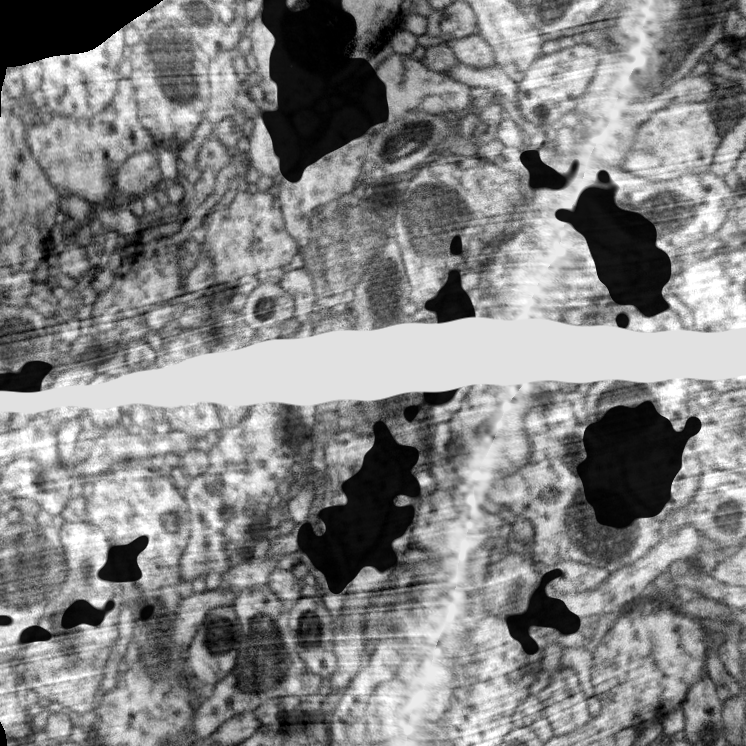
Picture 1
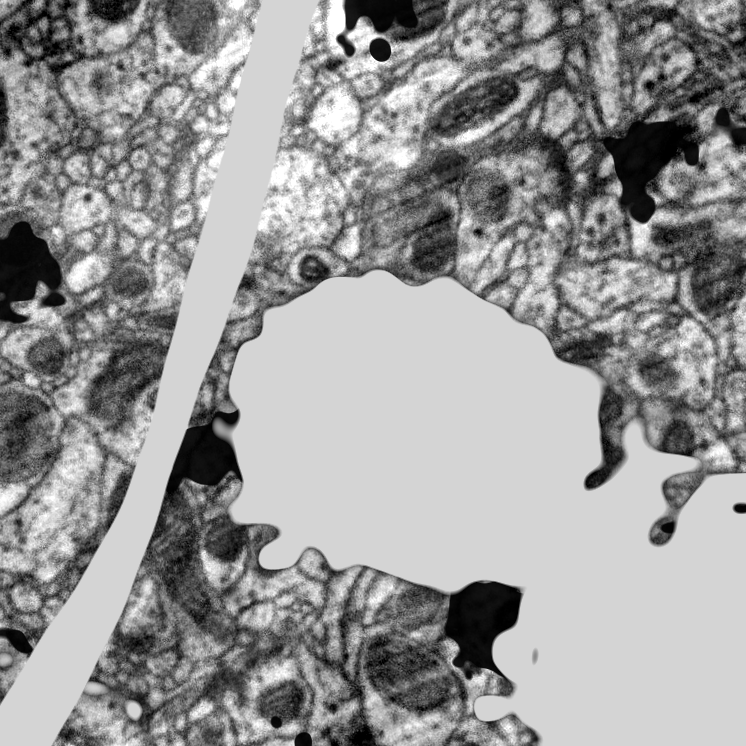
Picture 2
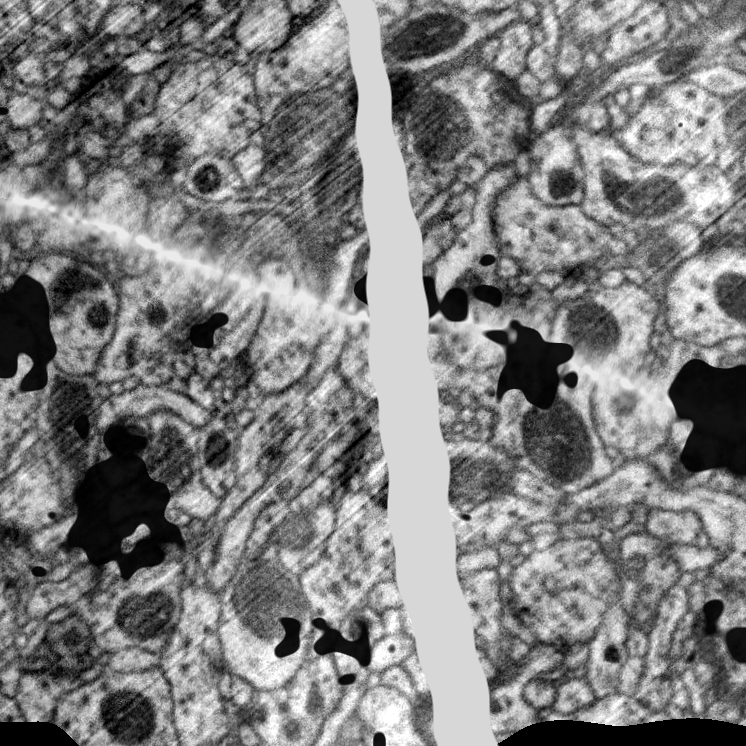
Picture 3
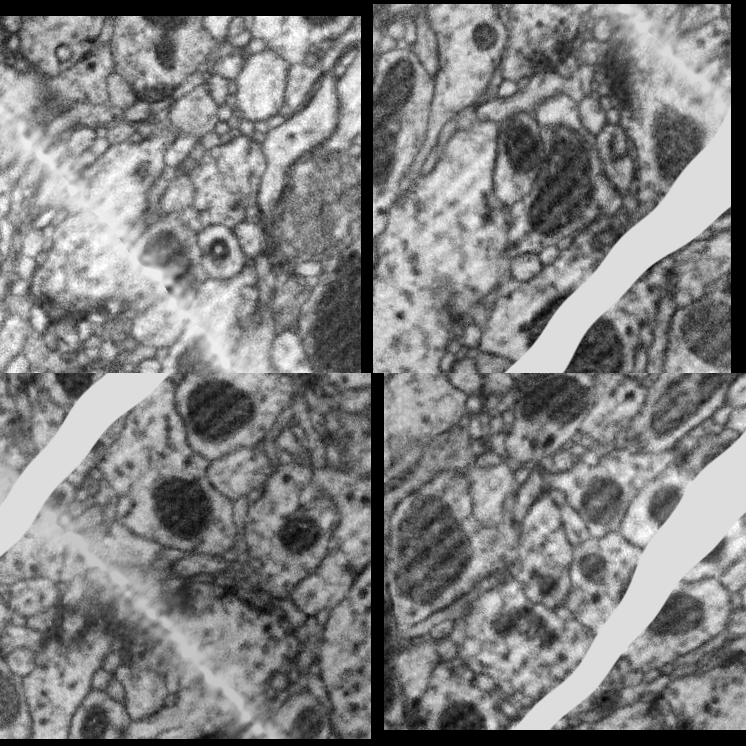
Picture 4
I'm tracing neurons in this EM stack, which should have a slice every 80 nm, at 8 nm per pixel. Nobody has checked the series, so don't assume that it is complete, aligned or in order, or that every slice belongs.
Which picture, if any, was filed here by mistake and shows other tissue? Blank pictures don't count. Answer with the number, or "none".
none

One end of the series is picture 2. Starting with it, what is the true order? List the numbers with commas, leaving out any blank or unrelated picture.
2, 3, 1, 4

